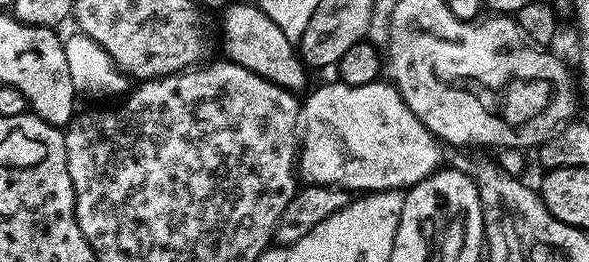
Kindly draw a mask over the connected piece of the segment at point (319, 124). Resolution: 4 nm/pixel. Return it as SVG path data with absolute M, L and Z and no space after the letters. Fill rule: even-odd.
M333 79L329 85L314 89L302 101L304 126L298 177L304 185L336 185L369 193L383 193L386 189L407 191L441 168L441 142L406 107L395 85L387 80L350 87Z

